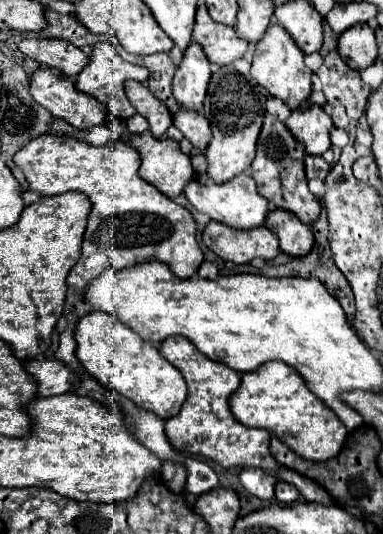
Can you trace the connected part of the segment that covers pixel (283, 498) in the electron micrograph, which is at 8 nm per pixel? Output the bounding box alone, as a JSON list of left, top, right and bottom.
[275,482,299,504]

